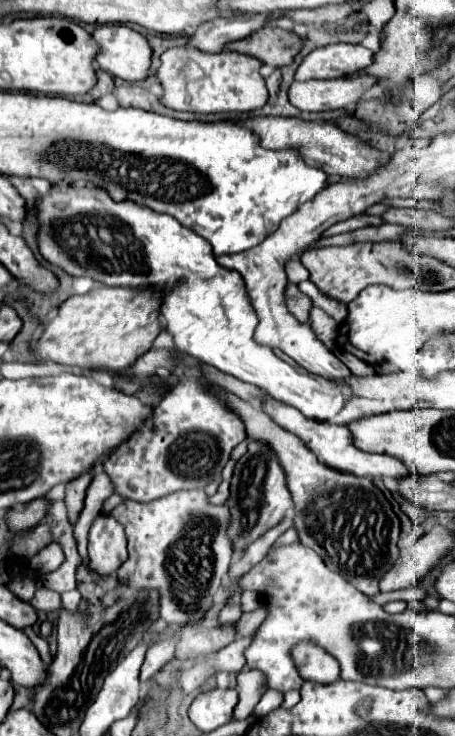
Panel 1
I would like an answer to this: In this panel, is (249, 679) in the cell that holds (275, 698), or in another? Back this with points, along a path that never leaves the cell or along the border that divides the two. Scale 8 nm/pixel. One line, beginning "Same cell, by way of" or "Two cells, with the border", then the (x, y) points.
Two cells, with the border (252, 715), (254, 707), (259, 703), (261, 696), (263, 696), (263, 694), (265, 694), (265, 692), (267, 692), (268, 689)

